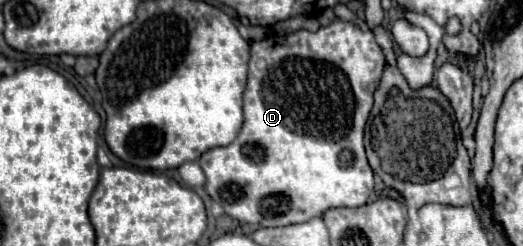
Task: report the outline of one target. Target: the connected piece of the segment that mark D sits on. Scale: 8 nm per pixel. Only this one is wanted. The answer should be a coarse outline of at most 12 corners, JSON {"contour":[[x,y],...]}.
{"contour":[[336,18],[250,48],[244,124],[200,156],[228,216],[288,226],[374,190],[386,56]]}

